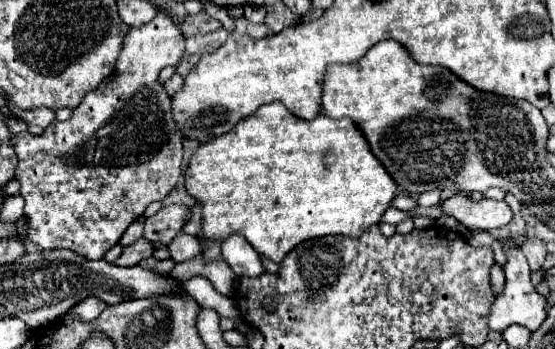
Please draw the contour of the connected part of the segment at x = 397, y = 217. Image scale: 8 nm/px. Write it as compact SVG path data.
M390 207L390 209L382 215L382 221L384 221L384 223L390 223L390 225L398 225L398 223L402 223L402 221L408 219L408 217L414 217L414 215L408 213L408 211L400 211L400 209L396 209L396 207Z

